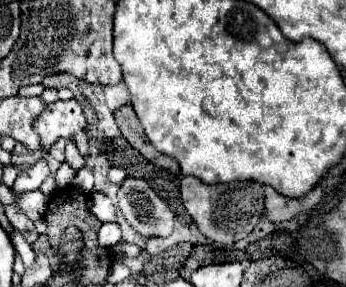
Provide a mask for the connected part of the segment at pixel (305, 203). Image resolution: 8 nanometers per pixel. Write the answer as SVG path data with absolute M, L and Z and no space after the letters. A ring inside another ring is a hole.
M317 185L309 195L301 197L301 199L287 199L287 197L279 195L273 187L265 187L265 211L267 211L269 221L273 221L273 223L291 221L295 215L315 207L321 201L321 197L323 197L321 185Z

